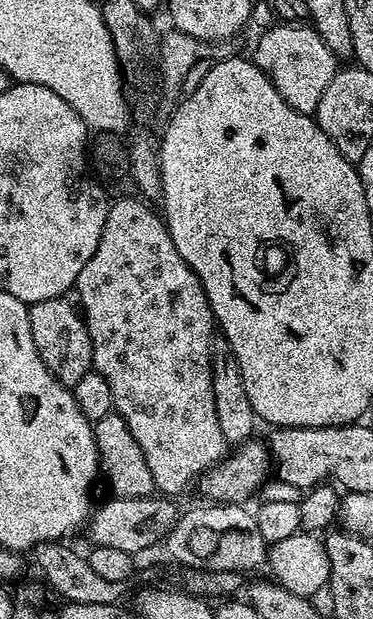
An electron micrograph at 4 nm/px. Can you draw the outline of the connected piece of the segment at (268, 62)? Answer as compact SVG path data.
M276 26L258 37L257 48L251 52L251 58L258 69L269 78L271 85L275 85L279 97L283 97L283 101L287 101L287 105L291 105L291 109L304 115L313 115L319 105L319 97L323 97L323 89L327 89L327 85L331 85L331 77L335 77L335 73L339 70L339 60L336 55L331 53L331 49L327 49L327 45L323 45L323 37L319 37L319 33L314 31L312 26Z

